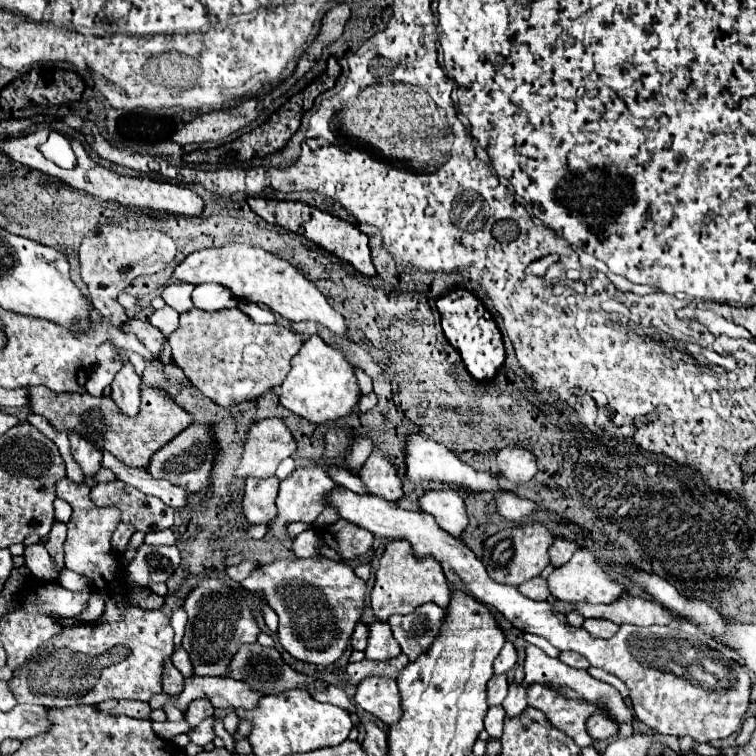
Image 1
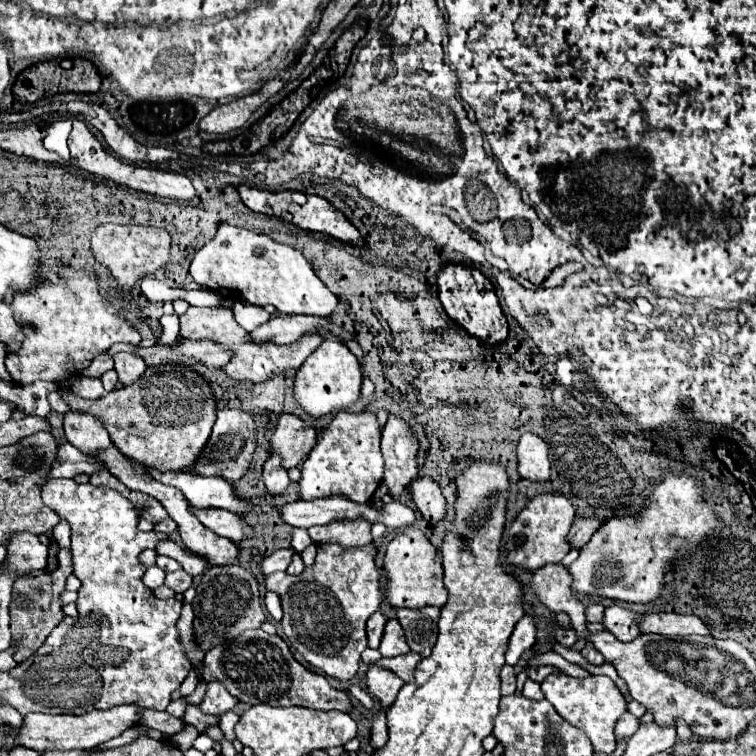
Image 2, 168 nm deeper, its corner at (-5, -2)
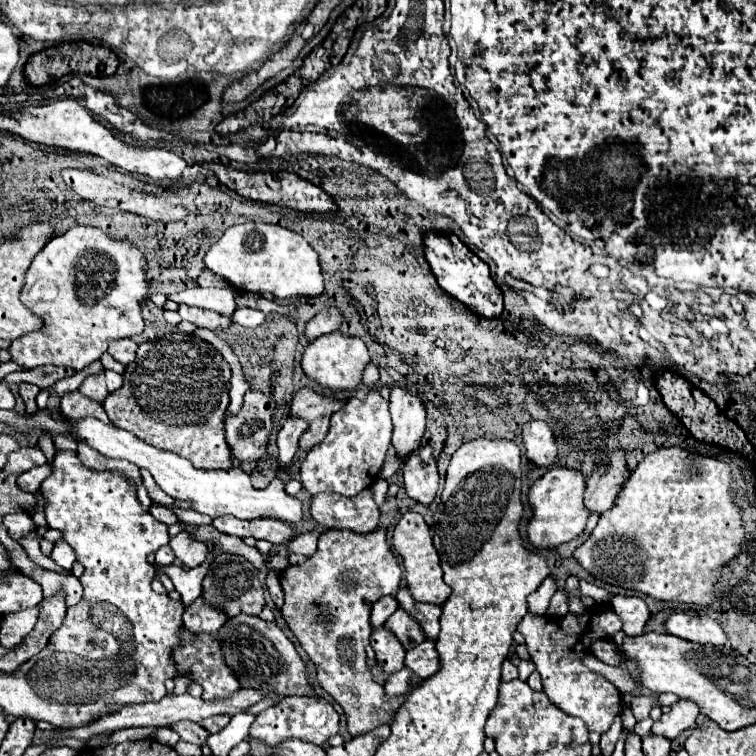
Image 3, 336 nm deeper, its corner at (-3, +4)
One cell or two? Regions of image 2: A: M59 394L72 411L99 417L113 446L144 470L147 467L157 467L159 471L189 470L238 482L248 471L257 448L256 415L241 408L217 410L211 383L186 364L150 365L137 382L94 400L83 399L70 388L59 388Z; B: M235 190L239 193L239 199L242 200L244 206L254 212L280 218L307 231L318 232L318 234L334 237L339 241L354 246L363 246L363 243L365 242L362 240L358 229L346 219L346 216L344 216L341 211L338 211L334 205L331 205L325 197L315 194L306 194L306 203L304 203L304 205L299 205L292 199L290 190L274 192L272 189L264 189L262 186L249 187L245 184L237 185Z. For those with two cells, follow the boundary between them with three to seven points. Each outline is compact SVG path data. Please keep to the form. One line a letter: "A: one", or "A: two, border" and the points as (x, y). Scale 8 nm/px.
A: two, border (217, 410), (209, 439), (190, 471)
B: one

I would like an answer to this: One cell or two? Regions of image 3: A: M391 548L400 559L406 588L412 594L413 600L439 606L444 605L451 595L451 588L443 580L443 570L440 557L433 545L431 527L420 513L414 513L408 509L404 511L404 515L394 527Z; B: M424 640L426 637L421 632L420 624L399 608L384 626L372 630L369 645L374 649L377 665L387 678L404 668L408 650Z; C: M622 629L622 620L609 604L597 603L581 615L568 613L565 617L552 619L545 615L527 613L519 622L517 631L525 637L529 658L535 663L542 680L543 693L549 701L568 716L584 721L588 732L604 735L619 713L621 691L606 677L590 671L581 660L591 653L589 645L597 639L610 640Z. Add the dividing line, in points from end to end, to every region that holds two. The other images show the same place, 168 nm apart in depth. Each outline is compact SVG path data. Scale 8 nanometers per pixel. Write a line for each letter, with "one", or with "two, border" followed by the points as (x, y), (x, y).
A: one
B: two, border (384, 626), (395, 639), (406, 652)
C: one

